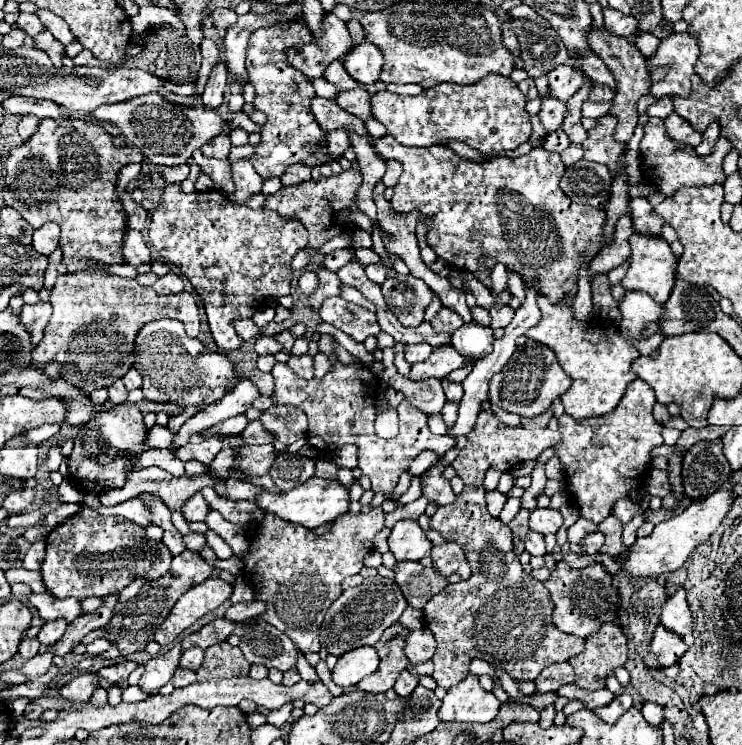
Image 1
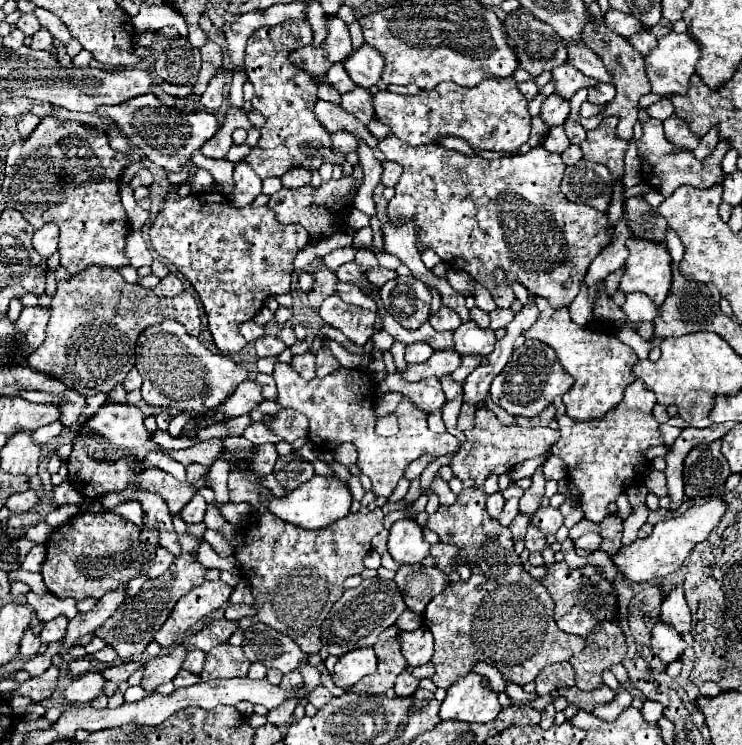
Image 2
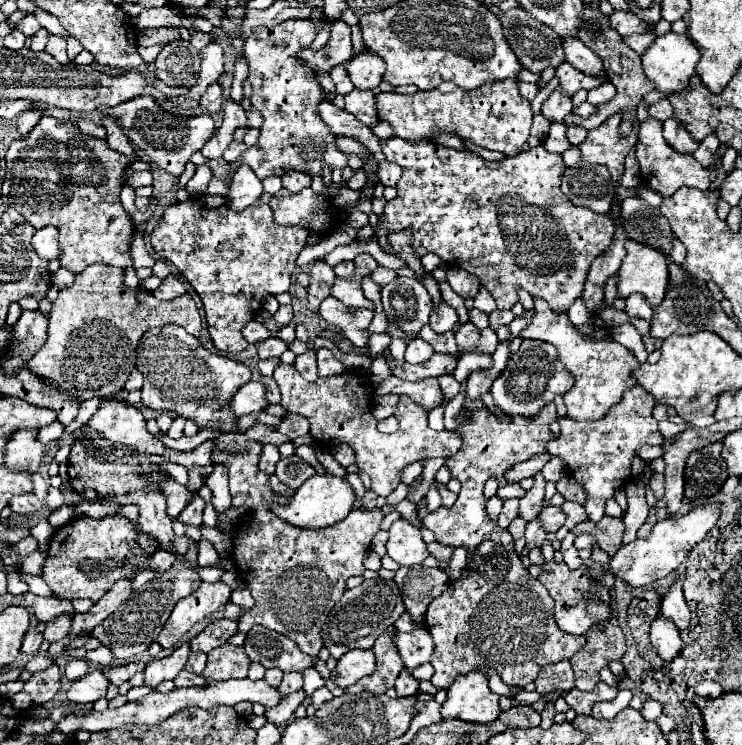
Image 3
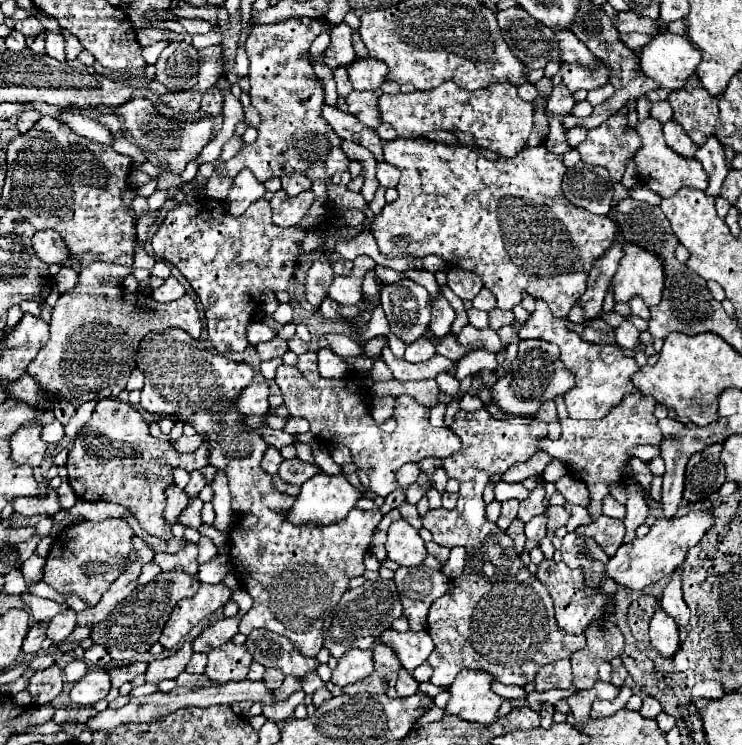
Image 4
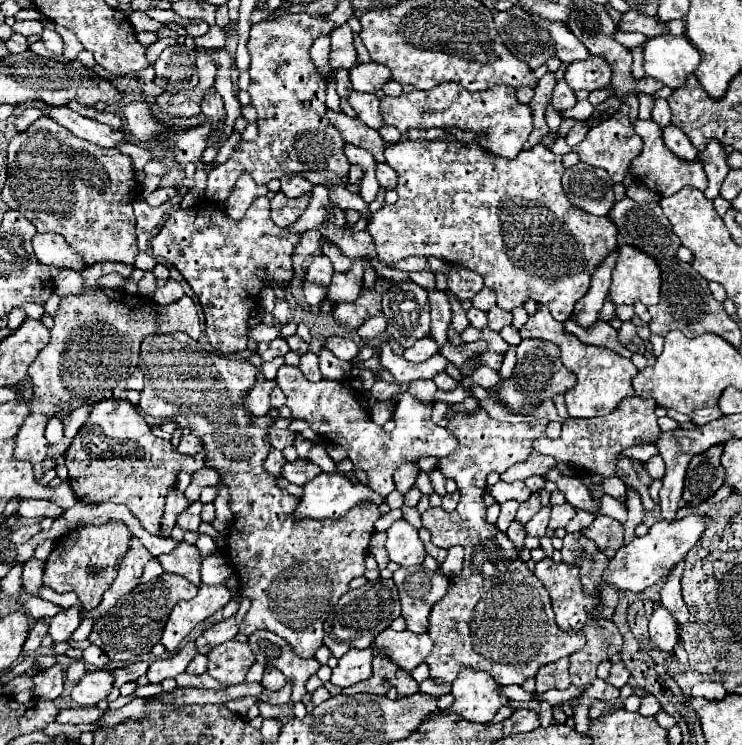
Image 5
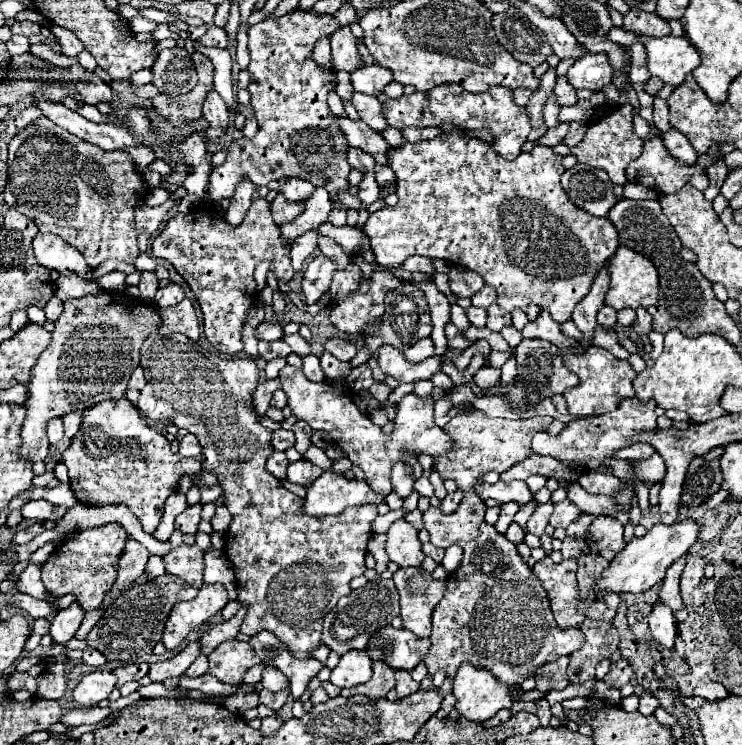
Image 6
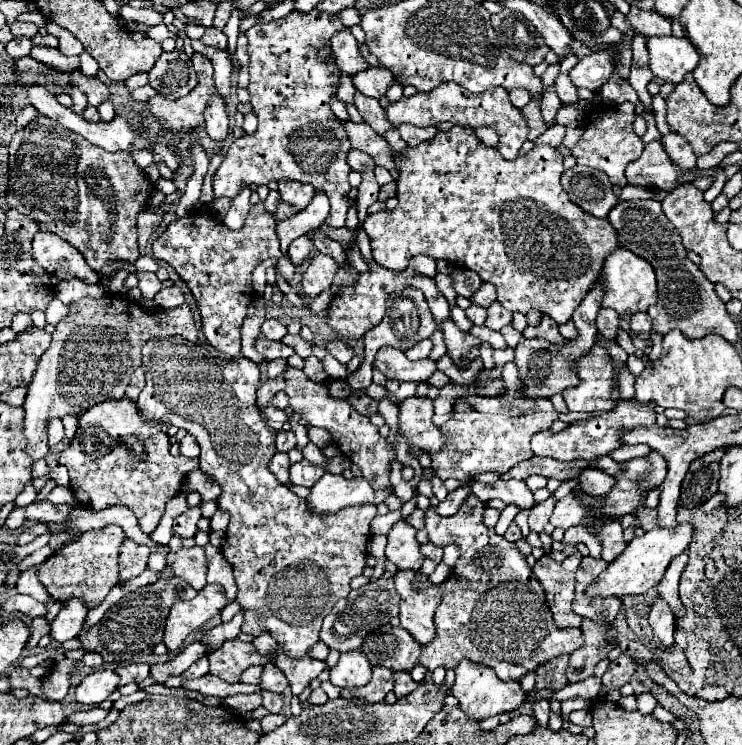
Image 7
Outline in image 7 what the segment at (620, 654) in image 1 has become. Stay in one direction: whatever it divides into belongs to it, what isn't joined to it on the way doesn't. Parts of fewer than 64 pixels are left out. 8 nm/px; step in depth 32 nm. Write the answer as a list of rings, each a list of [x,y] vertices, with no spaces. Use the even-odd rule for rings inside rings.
[[[582,618],[580,626],[584,634],[584,646],[570,654],[566,676],[570,682],[582,682],[594,674],[594,666],[608,656],[616,644],[616,630],[610,624],[596,624]]]

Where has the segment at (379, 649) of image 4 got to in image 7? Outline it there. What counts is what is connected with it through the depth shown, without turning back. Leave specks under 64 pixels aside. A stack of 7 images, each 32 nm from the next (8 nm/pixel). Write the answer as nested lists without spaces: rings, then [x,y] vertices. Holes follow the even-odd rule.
[[[374,666],[372,668],[372,680],[362,686],[362,688],[352,688],[352,690],[342,690],[342,698],[364,698],[366,702],[382,702],[384,696],[392,690],[392,670]]]

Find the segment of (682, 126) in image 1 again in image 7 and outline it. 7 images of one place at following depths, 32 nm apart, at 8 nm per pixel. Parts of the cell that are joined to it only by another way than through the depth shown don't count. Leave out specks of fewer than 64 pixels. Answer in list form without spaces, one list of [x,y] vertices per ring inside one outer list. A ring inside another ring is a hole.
[[[670,132],[668,136],[662,138],[662,146],[666,150],[666,154],[670,156],[670,160],[682,170],[682,172],[688,172],[696,166],[696,154],[692,152],[690,144],[686,138],[682,138],[680,134],[676,132]]]

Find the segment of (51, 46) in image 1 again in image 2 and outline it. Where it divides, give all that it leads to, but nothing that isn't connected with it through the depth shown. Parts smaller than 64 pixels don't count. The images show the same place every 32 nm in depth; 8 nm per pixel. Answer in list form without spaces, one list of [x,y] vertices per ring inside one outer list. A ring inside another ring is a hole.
[[[42,28],[38,34],[32,36],[34,50],[50,50],[50,44],[52,44],[52,34],[46,28]]]

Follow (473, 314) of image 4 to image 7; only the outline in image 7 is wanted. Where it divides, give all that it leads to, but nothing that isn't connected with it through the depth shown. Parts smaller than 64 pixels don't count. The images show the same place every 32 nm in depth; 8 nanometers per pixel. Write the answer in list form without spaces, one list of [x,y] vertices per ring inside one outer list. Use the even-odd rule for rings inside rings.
[[[472,304],[470,308],[466,308],[466,316],[468,316],[476,326],[482,326],[484,320],[486,320],[486,308]]]

